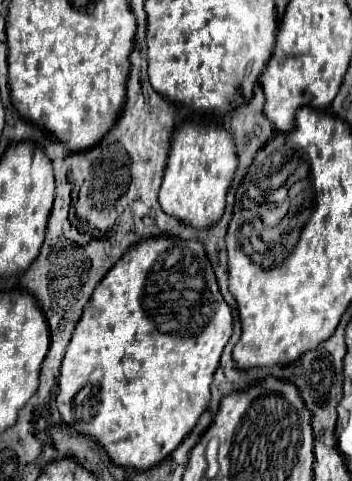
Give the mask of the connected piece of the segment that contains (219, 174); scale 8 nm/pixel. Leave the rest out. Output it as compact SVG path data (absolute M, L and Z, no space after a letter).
M193 116L193 120L189 118L179 128L175 128L171 136L171 152L167 154L165 176L159 190L159 204L163 212L193 228L213 226L225 210L225 196L235 168L237 156L231 134L207 116Z

